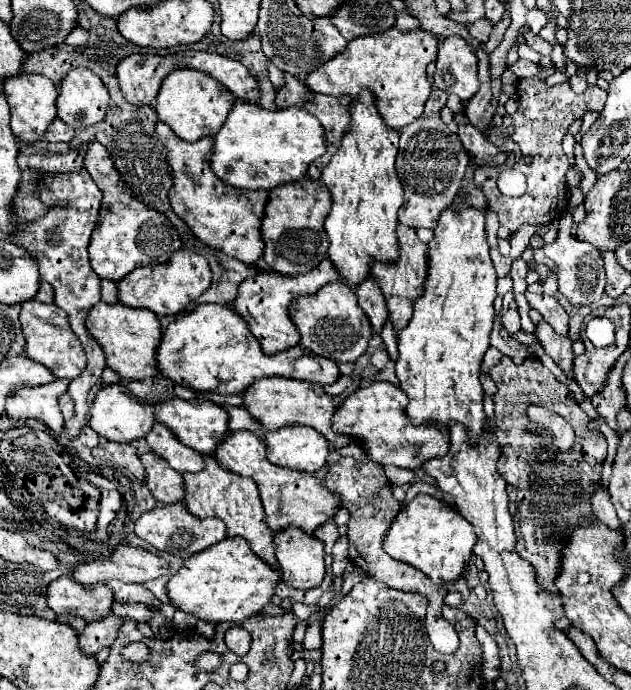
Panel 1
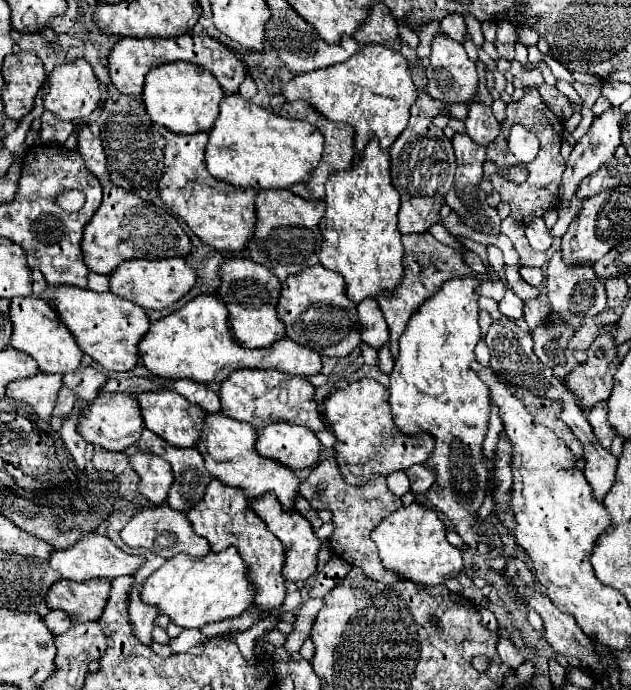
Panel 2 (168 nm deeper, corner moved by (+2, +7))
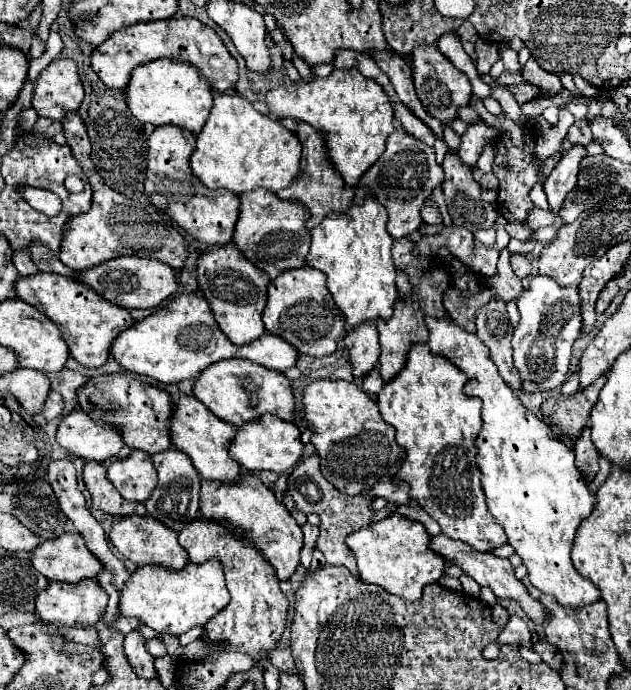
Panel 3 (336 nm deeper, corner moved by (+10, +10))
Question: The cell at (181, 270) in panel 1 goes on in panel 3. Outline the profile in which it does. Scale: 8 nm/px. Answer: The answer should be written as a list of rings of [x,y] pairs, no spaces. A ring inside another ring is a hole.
[[[121,256],[107,260],[99,266],[93,266],[81,272],[83,282],[89,284],[99,296],[105,300],[119,304],[123,308],[155,308],[165,298],[169,298],[179,288],[177,270],[157,258],[135,258],[135,256]]]

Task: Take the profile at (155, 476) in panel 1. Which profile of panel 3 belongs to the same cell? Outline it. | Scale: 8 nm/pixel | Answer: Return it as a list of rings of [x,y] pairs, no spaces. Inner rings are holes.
[[[133,450],[127,458],[115,460],[107,468],[107,478],[111,478],[125,500],[135,502],[145,502],[153,486],[157,486],[157,470],[153,470],[153,462],[143,450]]]

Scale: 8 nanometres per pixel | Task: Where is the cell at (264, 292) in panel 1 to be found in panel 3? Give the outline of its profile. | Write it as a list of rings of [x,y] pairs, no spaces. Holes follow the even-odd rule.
[[[233,244],[215,246],[205,252],[197,262],[197,274],[199,288],[203,290],[203,296],[209,302],[219,328],[233,344],[249,344],[267,332],[261,316],[267,304],[267,286],[271,284],[271,278],[263,270],[255,268]]]

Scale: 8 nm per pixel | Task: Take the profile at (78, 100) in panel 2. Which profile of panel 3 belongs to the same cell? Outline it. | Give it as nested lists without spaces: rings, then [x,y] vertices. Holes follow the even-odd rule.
[[[55,58],[35,80],[33,108],[39,116],[61,120],[67,112],[75,112],[83,100],[83,84],[73,60]]]

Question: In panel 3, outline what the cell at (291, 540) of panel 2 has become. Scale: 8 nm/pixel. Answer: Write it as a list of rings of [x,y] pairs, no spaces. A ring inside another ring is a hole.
[[[257,474],[247,476],[241,484],[221,484],[221,482],[201,482],[201,516],[215,518],[215,522],[223,522],[227,526],[235,526],[241,534],[245,534],[257,548],[267,554],[271,560],[277,578],[289,580],[299,566],[299,552],[303,546],[303,532],[289,510],[275,498],[275,494],[259,480]]]

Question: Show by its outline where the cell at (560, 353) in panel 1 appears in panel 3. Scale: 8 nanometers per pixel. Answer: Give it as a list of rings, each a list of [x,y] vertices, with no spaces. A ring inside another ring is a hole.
[[[507,248],[501,250],[499,266],[497,266],[497,278],[489,280],[489,286],[495,290],[495,296],[501,298],[505,304],[509,304],[511,300],[517,300],[525,292],[521,280],[515,276],[515,272],[511,268],[511,256],[513,254]]]

